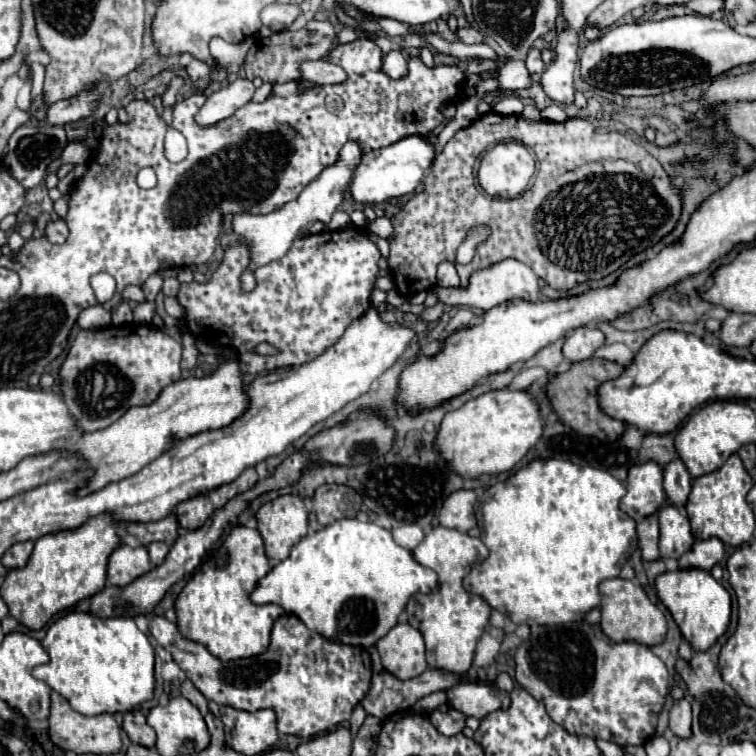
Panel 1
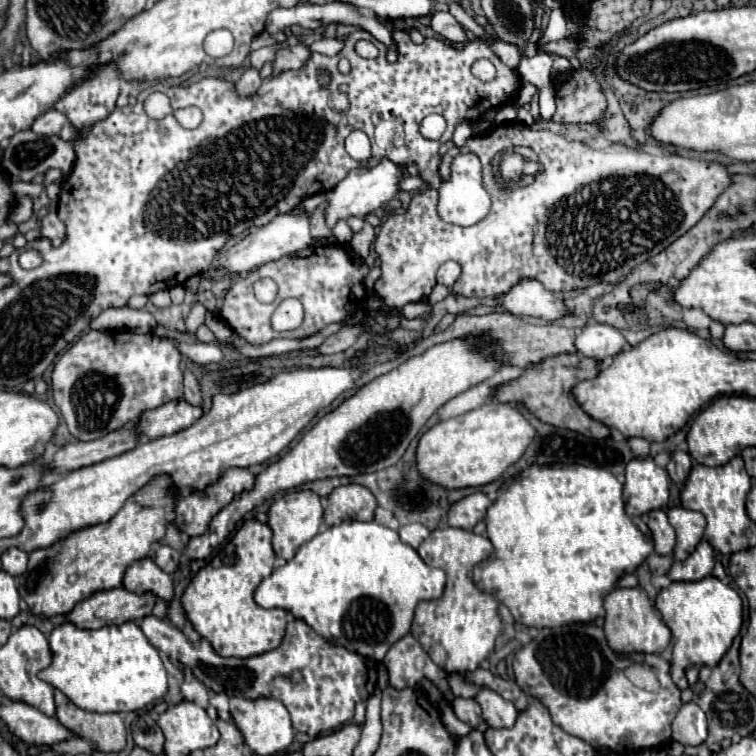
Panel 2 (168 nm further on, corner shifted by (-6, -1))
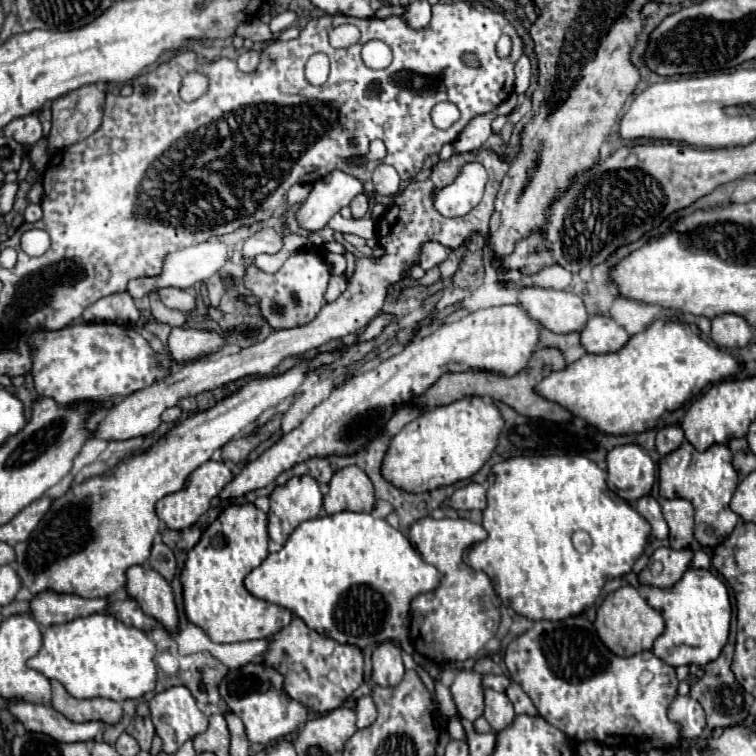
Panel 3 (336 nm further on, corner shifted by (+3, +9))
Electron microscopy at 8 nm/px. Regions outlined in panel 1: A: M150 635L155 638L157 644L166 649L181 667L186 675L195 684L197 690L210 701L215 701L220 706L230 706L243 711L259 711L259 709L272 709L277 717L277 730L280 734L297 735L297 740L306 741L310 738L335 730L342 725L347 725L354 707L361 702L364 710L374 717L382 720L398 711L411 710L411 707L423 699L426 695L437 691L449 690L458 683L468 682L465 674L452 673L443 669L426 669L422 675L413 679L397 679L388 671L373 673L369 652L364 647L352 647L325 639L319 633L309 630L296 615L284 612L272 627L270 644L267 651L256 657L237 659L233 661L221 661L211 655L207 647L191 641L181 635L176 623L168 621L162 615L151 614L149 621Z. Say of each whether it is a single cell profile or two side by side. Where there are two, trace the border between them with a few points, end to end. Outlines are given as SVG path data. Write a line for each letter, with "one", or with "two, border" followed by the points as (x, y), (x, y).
A: two, border (373, 673), (369, 688), (361, 701)

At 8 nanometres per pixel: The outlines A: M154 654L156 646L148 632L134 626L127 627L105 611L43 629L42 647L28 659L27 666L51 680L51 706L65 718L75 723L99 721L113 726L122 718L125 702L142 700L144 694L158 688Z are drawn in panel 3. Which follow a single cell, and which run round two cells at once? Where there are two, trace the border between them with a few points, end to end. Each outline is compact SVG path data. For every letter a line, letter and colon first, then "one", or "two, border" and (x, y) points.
A: two, border (51, 681), (56, 679), (69, 693), (78, 698), (108, 697), (123, 704)

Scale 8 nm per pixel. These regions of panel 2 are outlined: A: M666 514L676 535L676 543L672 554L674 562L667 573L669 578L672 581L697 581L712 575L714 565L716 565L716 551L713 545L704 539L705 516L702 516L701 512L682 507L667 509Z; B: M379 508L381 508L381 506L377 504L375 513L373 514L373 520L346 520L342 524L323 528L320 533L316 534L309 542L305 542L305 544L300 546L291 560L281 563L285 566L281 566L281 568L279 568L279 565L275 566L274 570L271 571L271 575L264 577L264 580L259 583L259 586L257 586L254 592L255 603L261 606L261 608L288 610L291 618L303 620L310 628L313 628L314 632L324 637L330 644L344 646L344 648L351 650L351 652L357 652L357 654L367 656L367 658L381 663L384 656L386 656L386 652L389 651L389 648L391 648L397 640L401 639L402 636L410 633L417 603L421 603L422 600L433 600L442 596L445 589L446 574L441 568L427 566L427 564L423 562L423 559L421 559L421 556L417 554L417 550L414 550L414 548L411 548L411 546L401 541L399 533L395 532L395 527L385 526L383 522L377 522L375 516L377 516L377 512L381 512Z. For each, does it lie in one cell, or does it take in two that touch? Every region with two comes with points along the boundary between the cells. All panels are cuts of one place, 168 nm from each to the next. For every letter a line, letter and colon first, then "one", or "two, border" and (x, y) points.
A: two, border (703, 539), (695, 546), (687, 558), (674, 561)
B: one

